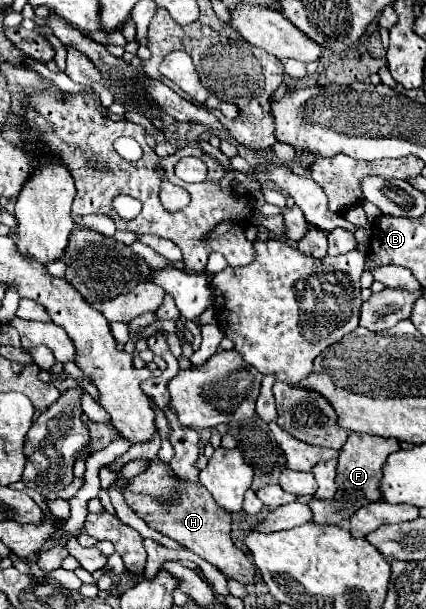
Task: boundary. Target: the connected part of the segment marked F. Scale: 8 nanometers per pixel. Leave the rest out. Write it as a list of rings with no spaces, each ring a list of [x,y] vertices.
[[[349,434],[345,446],[339,450],[339,466],[337,466],[337,492],[331,500],[311,498],[309,508],[313,512],[315,524],[343,524],[347,522],[359,508],[377,502],[379,496],[379,478],[383,464],[391,452],[399,450],[399,442],[395,438],[381,438],[373,434]]]

